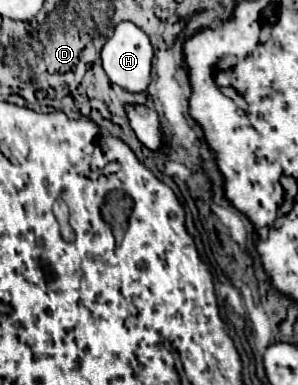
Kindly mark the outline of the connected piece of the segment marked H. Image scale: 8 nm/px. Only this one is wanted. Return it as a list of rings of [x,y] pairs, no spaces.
[[[120,22],[114,30],[114,36],[102,48],[102,66],[108,74],[108,78],[114,84],[118,84],[120,88],[134,92],[134,94],[148,90],[148,86],[152,82],[152,76],[150,76],[152,60],[154,60],[154,46],[152,46],[150,38],[146,36],[146,32],[142,32],[132,22]]]

